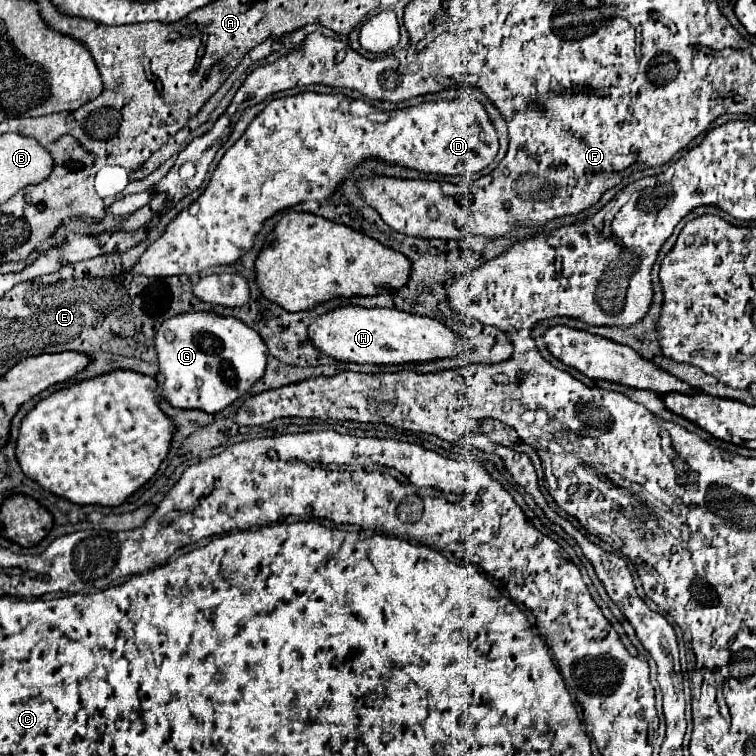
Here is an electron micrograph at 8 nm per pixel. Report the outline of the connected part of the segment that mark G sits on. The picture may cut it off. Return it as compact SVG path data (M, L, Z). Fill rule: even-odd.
M188 312L166 320L156 334L156 350L160 372L166 376L162 392L164 398L176 408L204 410L208 414L218 414L232 402L248 394L252 386L264 376L268 360L268 348L256 330L252 330L238 318L222 318L212 312Z

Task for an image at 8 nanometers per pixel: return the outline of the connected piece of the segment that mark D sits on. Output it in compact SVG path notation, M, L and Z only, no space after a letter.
M304 92L276 98L252 120L242 138L230 150L226 150L212 174L208 188L198 198L198 214L192 216L188 210L180 212L176 220L170 222L166 232L148 246L138 264L132 268L132 274L192 276L212 266L232 264L254 246L256 234L270 216L300 202L326 202L348 178L348 174L372 158L378 158L384 164L398 164L428 174L468 176L490 166L496 154L498 134L484 106L472 98L456 98L452 102L422 102L412 108L390 112L380 112L362 100L352 100L344 94Z

